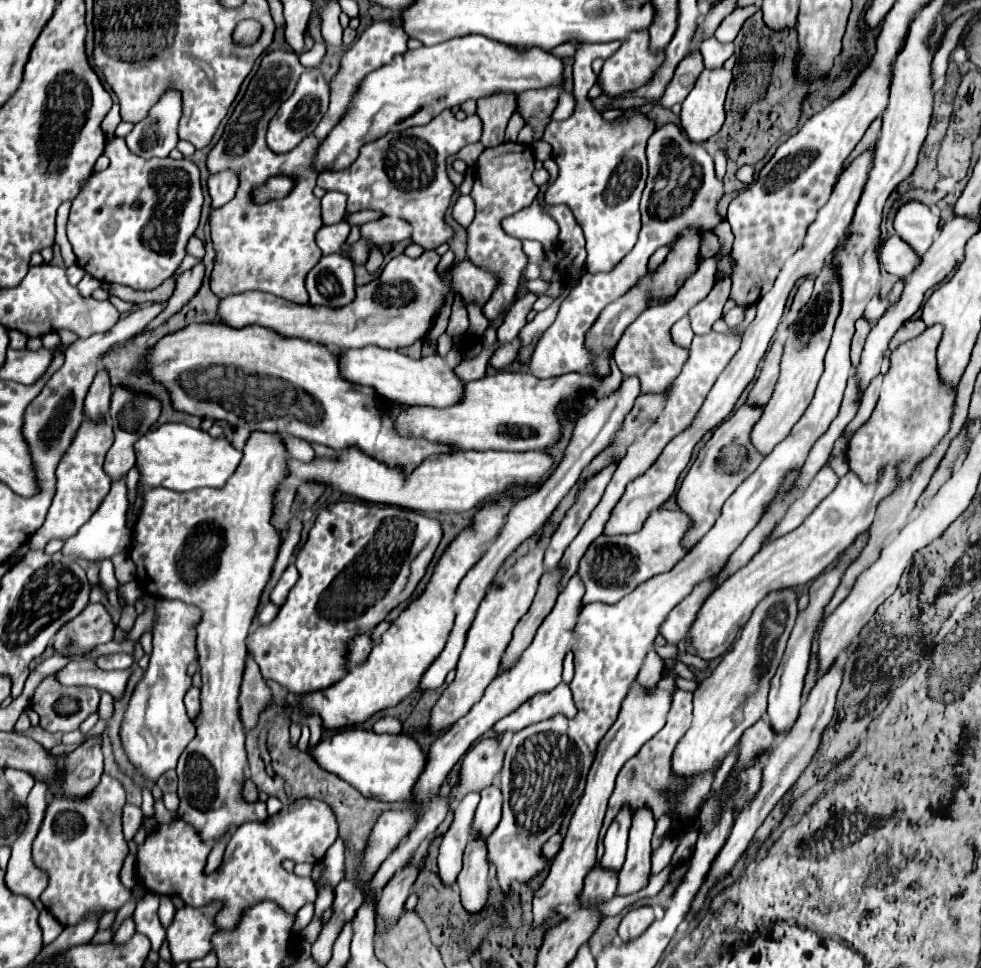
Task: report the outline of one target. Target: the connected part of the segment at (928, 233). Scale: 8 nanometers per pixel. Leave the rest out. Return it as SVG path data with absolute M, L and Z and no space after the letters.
M906 202L898 208L894 216L894 230L896 234L916 250L916 254L924 254L932 244L932 238L940 232L938 216L922 202Z

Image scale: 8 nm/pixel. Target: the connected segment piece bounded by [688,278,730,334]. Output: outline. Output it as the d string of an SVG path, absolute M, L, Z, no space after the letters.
M724 278L724 280L716 282L710 296L700 300L690 310L688 318L690 318L694 334L706 334L712 330L712 324L722 316L722 308L724 308L724 302L728 300L728 296L730 296L730 280Z

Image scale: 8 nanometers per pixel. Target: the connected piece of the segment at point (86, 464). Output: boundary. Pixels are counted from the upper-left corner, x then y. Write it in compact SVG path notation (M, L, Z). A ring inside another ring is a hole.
M88 420L82 422L72 446L60 460L60 466L56 470L56 478L58 478L56 496L46 514L46 522L30 538L30 550L44 550L44 546L54 538L68 540L98 510L98 506L102 504L102 500L108 494L110 484L112 484L108 474L104 474L104 468L102 468L104 456L106 456L108 448L112 446L112 438L114 438L114 434L112 434L110 424L102 424L102 422L96 424L96 422L88 422Z

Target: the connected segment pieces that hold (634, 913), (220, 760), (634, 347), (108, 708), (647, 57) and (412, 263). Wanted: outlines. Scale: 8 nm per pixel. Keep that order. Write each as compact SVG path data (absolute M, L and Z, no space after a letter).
M650 906L634 908L622 918L622 922L618 926L618 936L622 940L632 940L638 934L642 934L652 924L652 920L654 920L654 910Z
M252 432L244 446L244 458L238 464L232 478L222 488L200 488L184 494L176 494L162 487L146 488L142 492L142 506L138 514L138 522L134 526L132 550L130 558L136 564L136 580L138 584L158 596L158 598L182 598L182 602L194 604L202 610L202 622L198 626L198 662L202 668L202 710L196 724L196 738L186 746L178 760L178 796L180 808L178 816L184 822L196 826L200 836L208 842L220 838L232 830L232 826L240 826L244 822L264 822L268 818L266 804L256 802L248 806L248 802L240 802L240 786L246 778L246 750L244 750L244 728L238 718L238 702L236 694L240 694L240 674L244 672L246 660L246 636L252 626L252 618L256 614L260 594L270 580L270 572L280 548L280 536L272 530L272 502L274 488L288 482L286 462L288 452L282 446L278 434Z
M668 302L664 306L648 308L620 338L614 360L622 374L636 374L642 382L642 394L662 394L680 374L688 358L688 350L680 348L670 338L670 328L678 320L678 306Z
M102 692L100 696L100 708L98 708L98 718L108 722L114 714L114 698L108 692Z
M638 30L638 32L628 34L628 38L618 48L618 52L612 54L604 62L604 66L602 66L600 74L598 74L598 84L602 88L602 94L606 94L608 98L616 98L620 94L626 94L626 92L642 88L644 84L648 84L654 78L654 74L662 66L664 58L666 58L664 50L662 52L652 52L650 50L650 34L648 34L648 30Z
M434 250L424 252L416 260L406 254L392 258L382 270L380 278L366 286L358 286L356 302L340 310L324 310L324 306L310 304L292 304L268 292L232 294L220 300L216 312L218 322L232 328L258 324L278 332L280 336L302 338L314 344L322 344L332 352L336 352L336 348L350 350L360 346L380 346L398 350L414 344L414 340L420 340L426 334L426 330L430 328L430 318L436 310L442 308L448 290L460 292L464 296L464 302L474 300L482 306L496 288L496 276L476 268L470 260L462 260L456 266L454 276L448 274L446 280L440 280L440 276L436 274L438 260L440 256Z

